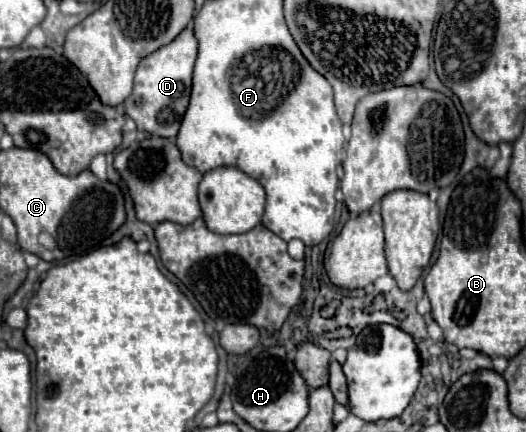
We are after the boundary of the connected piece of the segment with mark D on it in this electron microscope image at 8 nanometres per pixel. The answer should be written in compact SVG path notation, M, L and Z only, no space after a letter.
M188 24L170 44L146 56L134 76L134 90L126 98L126 114L136 122L138 130L158 134L162 138L176 138L182 116L188 108L192 70L198 56L198 40L194 36L192 24Z

